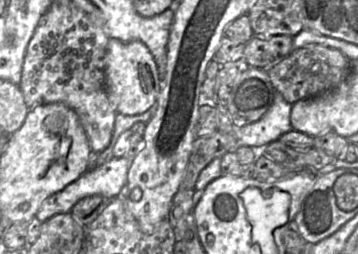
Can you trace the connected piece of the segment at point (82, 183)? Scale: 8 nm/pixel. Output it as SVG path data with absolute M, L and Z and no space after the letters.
M114 157L96 169L86 171L63 190L45 199L35 218L43 223L55 215L70 213L78 201L88 196L112 199L123 195L131 162L126 157Z

